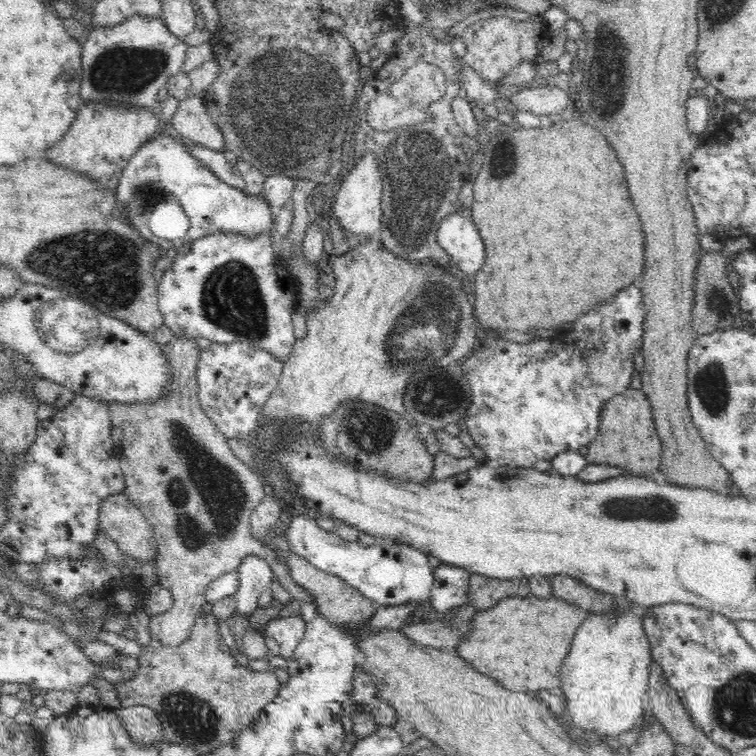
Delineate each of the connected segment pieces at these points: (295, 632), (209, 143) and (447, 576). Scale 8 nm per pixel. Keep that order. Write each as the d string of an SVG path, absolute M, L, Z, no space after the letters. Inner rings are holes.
M299 615L274 617L260 631L267 649L276 656L288 658L305 636L307 622Z
M190 95L180 101L171 120L172 126L185 141L223 153L226 150L222 131L212 120L203 97Z
M440 562L433 570L434 580L429 600L439 613L456 611L468 603L469 576L466 570Z

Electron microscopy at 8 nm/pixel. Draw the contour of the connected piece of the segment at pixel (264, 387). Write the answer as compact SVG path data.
M211 341L210 346L200 349L198 364L195 368L197 374L197 391L200 406L204 414L216 425L217 430L228 438L246 439L258 428L257 422L261 416L262 407L270 395L278 388L283 371L282 361L276 359L270 352L252 347L243 342L220 344Z

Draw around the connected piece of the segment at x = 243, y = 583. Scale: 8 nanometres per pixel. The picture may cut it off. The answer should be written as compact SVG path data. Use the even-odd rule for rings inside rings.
M246 556L237 569L240 588L235 594L236 612L247 618L258 607L258 597L274 579L274 572L268 562L258 556Z

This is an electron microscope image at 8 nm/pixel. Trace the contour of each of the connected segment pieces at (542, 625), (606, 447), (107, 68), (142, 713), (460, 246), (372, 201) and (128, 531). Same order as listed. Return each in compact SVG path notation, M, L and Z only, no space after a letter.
M534 594L499 600L471 618L472 630L454 650L480 674L493 678L514 692L536 692L561 686L560 672L583 620L590 614L580 606L557 597L538 598Z
M630 386L624 392L618 393L606 400L600 413L598 434L588 444L588 456L586 458L592 464L620 467L624 469L623 474L654 478L654 474L658 472L661 464L661 439L653 419L651 402L648 400L643 389L638 390Z
M138 15L112 27L92 28L81 48L81 101L127 104L135 108L159 105L158 92L181 72L188 52L184 41L168 31L163 18Z
M136 705L121 707L115 712L132 741L138 744L160 744L164 740L162 723L152 708Z
M460 213L447 214L437 228L438 244L451 256L451 262L460 275L476 274L486 258L485 244L472 220L460 215Z
M369 153L364 159L356 161L347 179L336 189L335 200L332 203L333 216L352 243L368 240L370 236L374 236L378 230L381 230L383 184L381 166L377 159L376 155Z
M116 493L102 500L99 516L103 533L119 546L122 554L140 560L139 565L158 556L154 531L126 493Z

